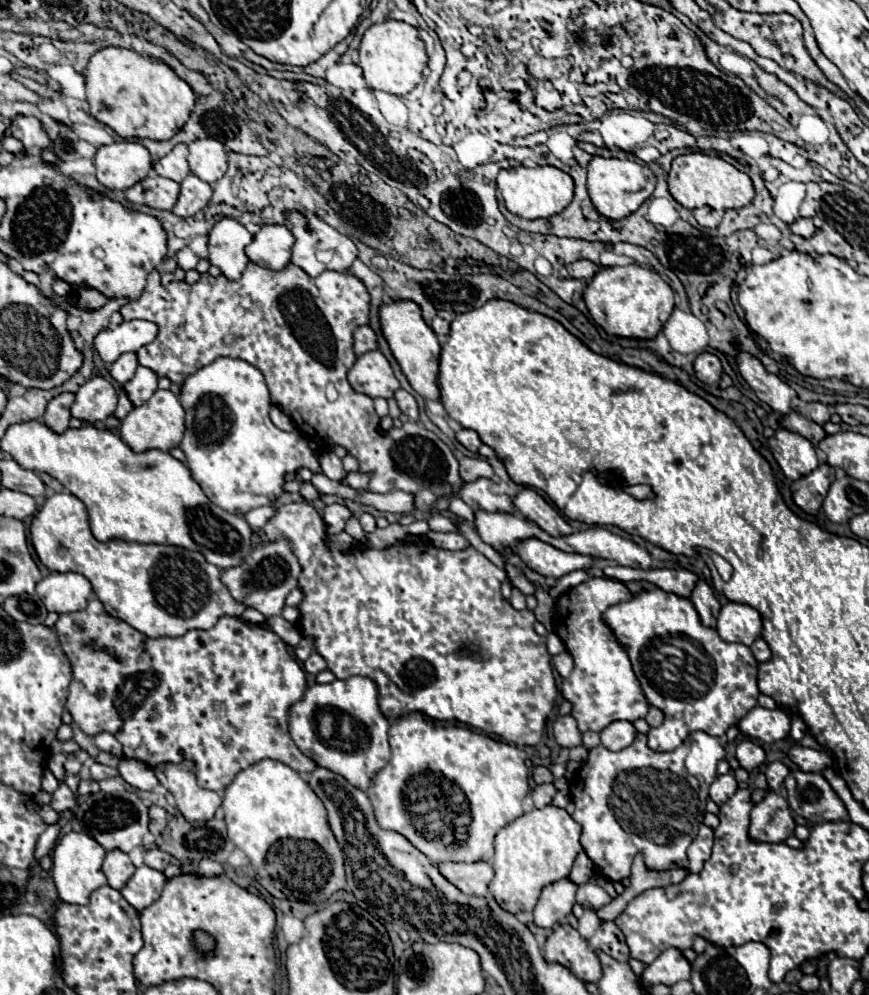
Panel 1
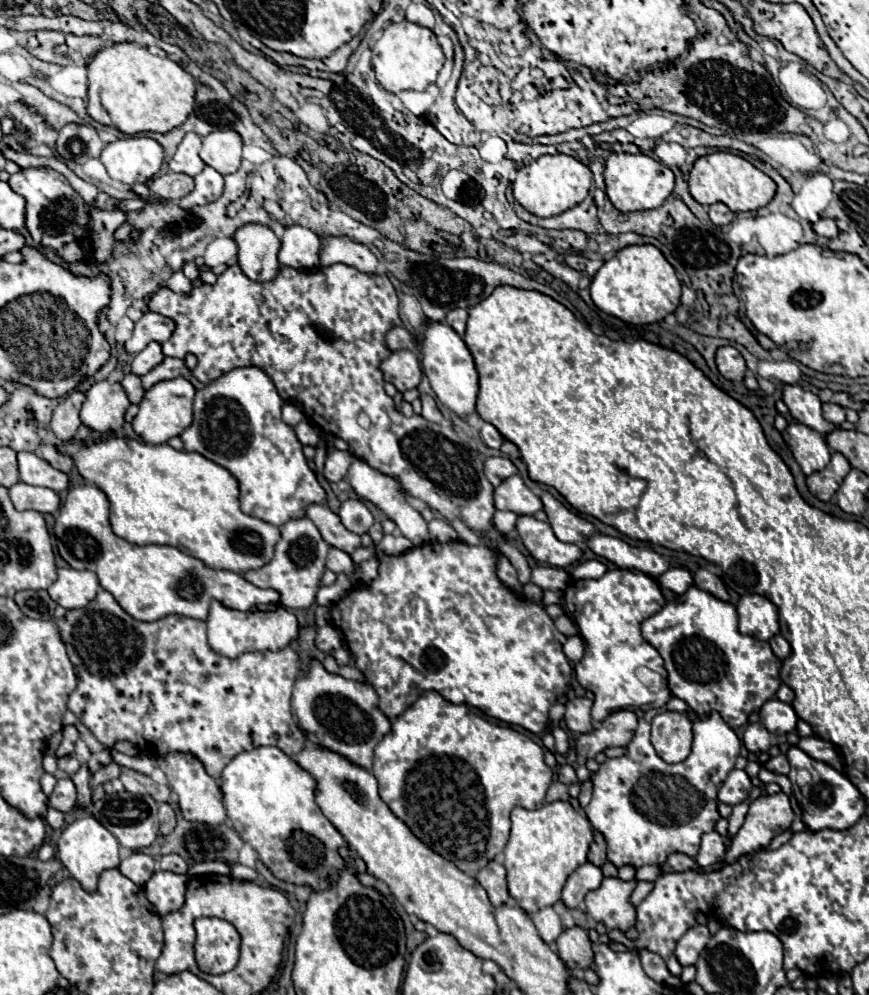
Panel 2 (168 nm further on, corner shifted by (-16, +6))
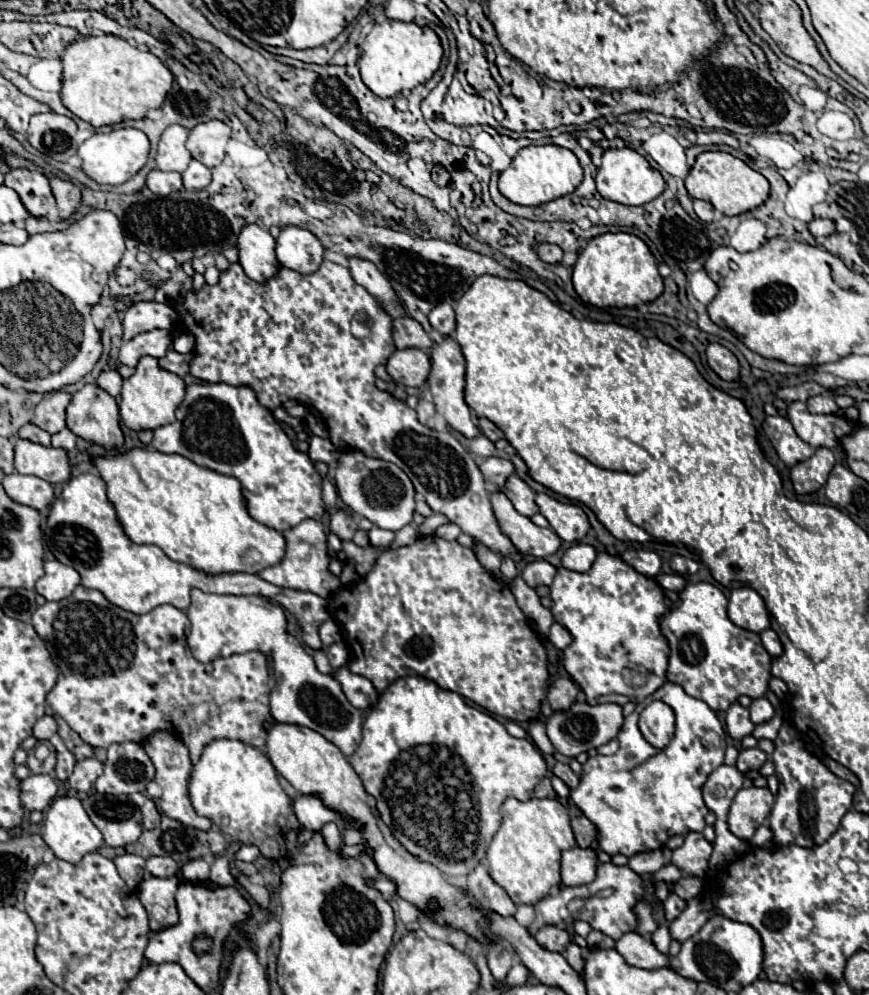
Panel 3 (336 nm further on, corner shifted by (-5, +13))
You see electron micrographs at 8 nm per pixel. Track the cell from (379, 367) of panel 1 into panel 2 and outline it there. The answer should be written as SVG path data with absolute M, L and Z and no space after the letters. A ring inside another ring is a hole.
M412 350L392 352L390 358L386 358L382 362L380 368L384 372L384 380L392 382L400 392L416 388L422 378L422 368L420 368L418 356Z

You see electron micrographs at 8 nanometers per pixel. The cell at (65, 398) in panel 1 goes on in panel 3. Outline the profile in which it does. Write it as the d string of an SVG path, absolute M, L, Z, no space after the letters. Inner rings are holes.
M65 391L45 393L41 403L35 407L33 423L47 433L59 433L65 427L65 407L69 401L71 395Z

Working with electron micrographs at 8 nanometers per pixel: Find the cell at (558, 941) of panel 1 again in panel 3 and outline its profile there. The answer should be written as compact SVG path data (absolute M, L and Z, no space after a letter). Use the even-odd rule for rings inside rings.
M545 925L545 927L541 927L541 929L535 933L535 941L537 941L543 949L547 949L547 951L557 951L557 953L561 953L561 951L569 945L571 937L569 937L569 933L567 933L565 929L559 929L559 927L555 927L555 925Z

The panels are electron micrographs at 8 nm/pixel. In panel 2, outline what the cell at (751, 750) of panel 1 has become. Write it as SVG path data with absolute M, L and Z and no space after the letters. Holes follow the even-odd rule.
M760 722L748 724L742 736L742 742L750 752L766 752L770 748L770 732Z

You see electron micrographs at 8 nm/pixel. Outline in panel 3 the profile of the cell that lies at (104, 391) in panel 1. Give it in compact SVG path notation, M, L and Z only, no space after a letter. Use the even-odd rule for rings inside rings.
M87 383L83 389L79 389L73 395L71 403L67 405L67 427L77 437L95 441L95 443L103 445L105 449L123 445L123 433L121 433L121 425L119 425L119 407L117 407L115 399L109 393L105 393L105 389L101 389L97 383Z

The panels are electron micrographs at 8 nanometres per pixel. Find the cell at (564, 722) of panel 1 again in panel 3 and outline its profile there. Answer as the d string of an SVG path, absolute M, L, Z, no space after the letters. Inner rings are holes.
M557 677L553 681L553 685L549 687L549 693L547 693L547 701L551 705L553 711L565 711L569 709L569 705L575 703L577 699L577 687L571 679L563 679L563 677Z

